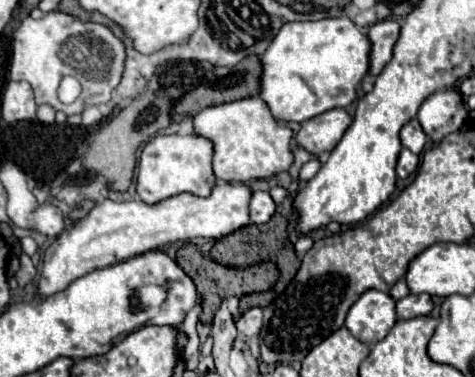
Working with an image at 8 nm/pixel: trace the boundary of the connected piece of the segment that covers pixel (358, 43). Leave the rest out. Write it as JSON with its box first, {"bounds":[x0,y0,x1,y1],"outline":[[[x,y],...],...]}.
{"bounds":[261,17,371,123],"outline":[[[347,17],[285,23],[261,57],[263,63],[261,99],[269,105],[277,121],[297,121],[297,123],[303,123],[335,107],[347,107],[355,101],[357,89],[363,77],[369,73],[369,55],[371,55],[369,37]]]}

